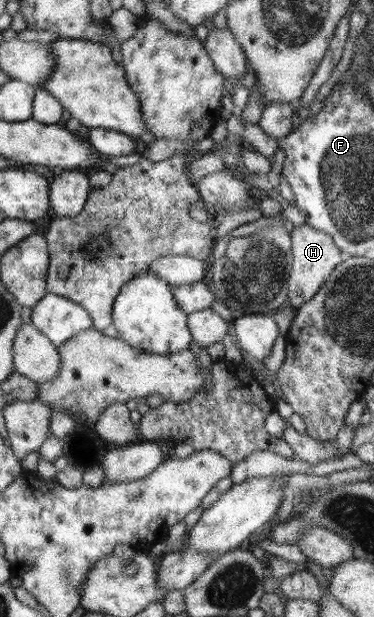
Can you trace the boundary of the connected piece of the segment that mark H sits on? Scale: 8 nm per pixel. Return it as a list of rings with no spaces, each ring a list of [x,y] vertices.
[[[310,225],[296,226],[289,233],[291,236],[292,268],[288,272],[288,303],[300,307],[314,298],[320,286],[328,280],[334,266],[344,262],[345,255],[334,243],[334,239],[324,232],[313,229]]]

